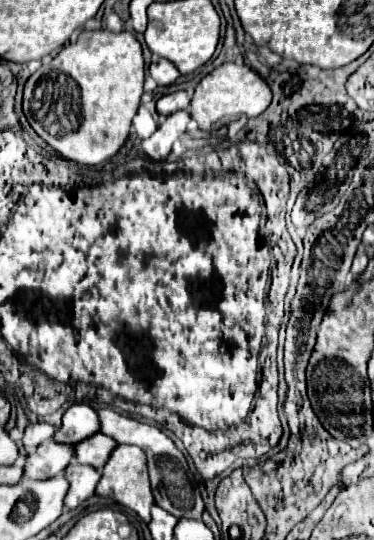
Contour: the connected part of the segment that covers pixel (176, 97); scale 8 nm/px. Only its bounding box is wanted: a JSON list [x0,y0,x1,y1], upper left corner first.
[156,90,190,116]

